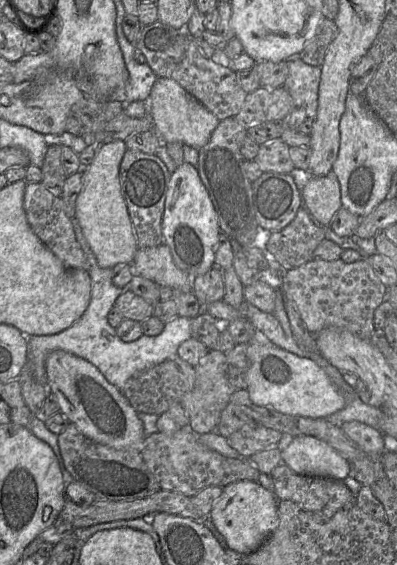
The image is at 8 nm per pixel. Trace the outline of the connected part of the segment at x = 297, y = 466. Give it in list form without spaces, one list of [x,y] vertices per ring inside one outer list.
[[[313,436],[285,438],[282,463],[300,475],[343,481],[350,475],[350,463],[325,441]]]

